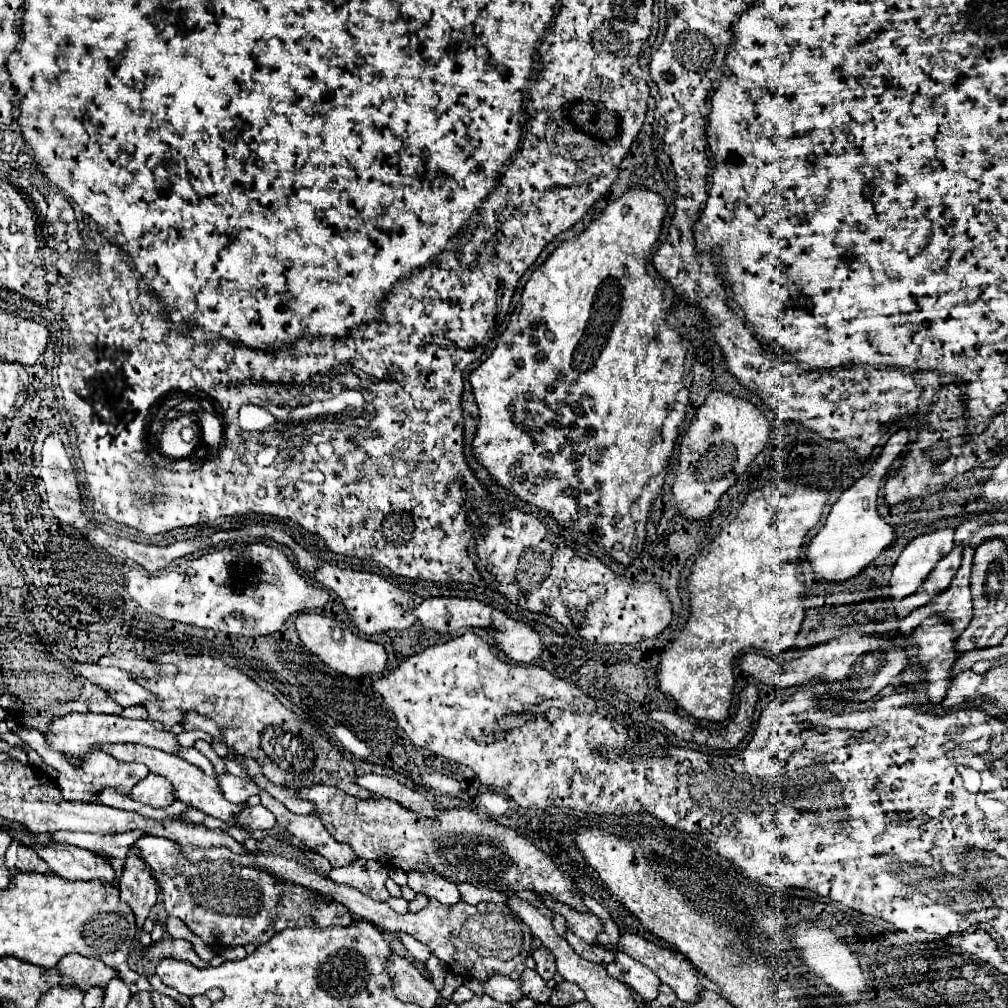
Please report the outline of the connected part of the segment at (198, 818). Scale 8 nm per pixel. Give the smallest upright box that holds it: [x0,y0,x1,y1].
[174,807,206,824]

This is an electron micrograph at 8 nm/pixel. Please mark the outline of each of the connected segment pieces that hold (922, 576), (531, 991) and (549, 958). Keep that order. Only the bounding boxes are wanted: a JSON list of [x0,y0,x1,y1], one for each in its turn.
[[890,528,954,600],[520,970,550,1002],[534,948,556,980]]

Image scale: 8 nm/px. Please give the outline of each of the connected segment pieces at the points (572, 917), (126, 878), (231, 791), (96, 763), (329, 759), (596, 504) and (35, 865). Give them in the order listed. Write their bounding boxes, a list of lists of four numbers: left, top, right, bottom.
[[544,898,604,944],[120,848,156,928],[206,764,260,802],[18,728,148,802],[136,654,370,798],[470,188,692,566],[16,846,50,874]]

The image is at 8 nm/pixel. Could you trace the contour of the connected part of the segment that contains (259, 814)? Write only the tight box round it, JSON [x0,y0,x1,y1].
[242,806,276,830]

